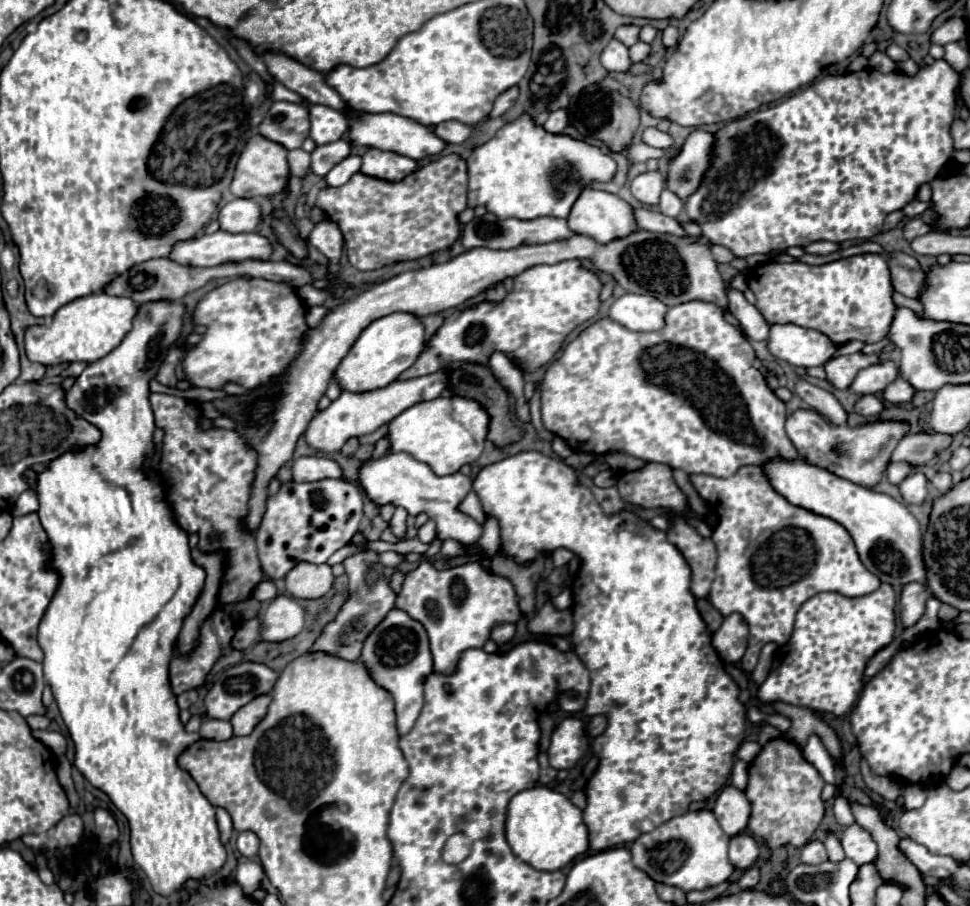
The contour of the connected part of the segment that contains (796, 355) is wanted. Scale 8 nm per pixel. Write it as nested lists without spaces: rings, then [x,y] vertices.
[[[771,325],[769,351],[795,367],[819,367],[825,365],[841,345],[815,329],[799,325]]]

